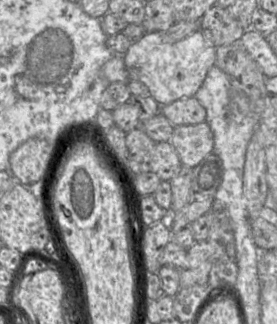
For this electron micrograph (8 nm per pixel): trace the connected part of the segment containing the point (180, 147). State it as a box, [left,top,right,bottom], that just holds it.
[170,122,214,167]

